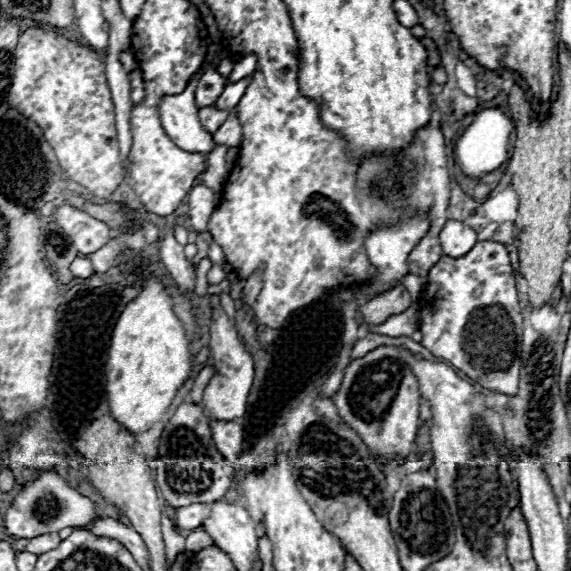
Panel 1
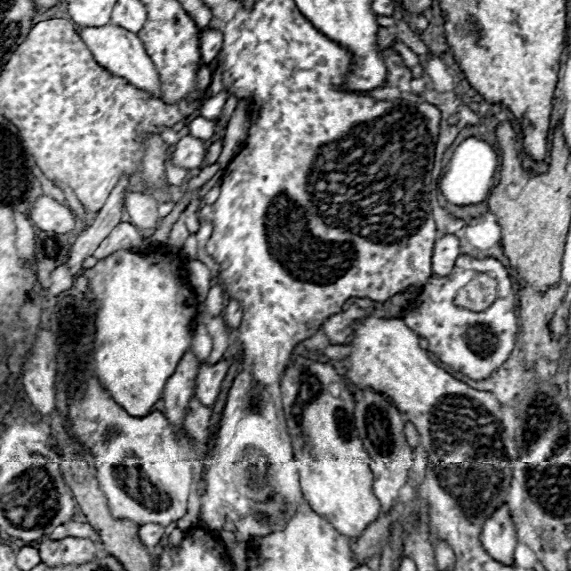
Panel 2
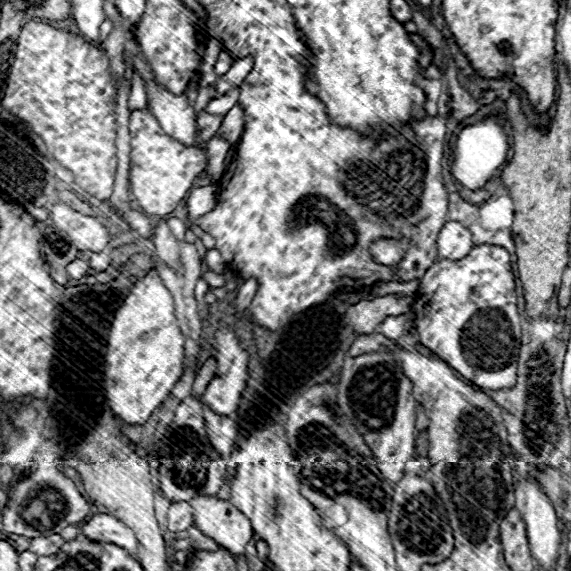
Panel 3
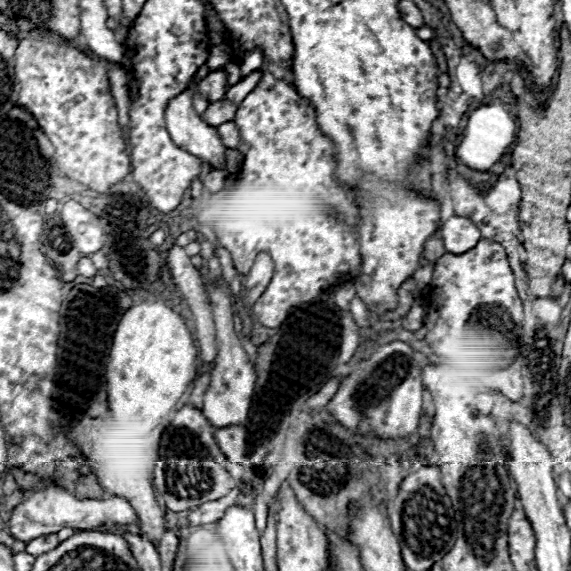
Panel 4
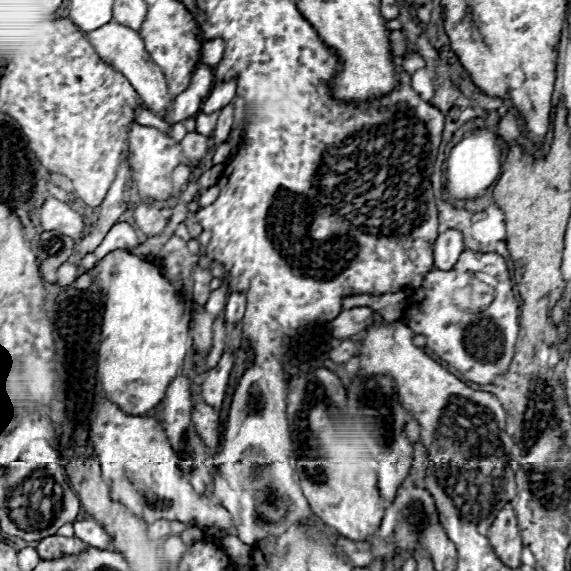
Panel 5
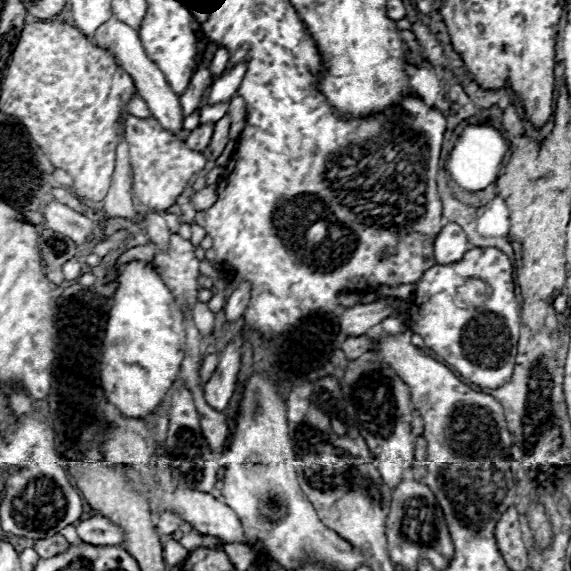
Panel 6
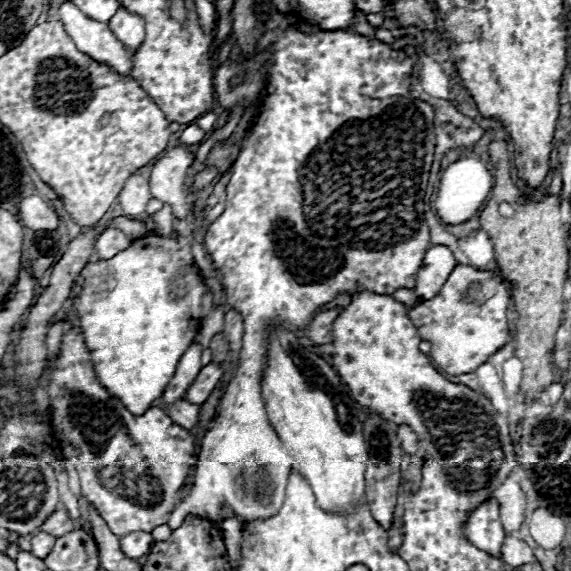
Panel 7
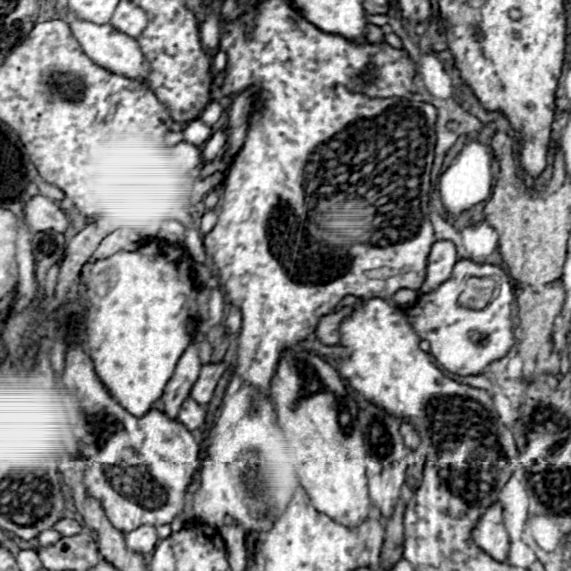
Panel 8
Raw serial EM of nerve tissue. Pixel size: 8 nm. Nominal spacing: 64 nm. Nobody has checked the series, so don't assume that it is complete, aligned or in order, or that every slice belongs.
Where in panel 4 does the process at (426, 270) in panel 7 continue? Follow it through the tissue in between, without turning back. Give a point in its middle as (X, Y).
(459, 235)

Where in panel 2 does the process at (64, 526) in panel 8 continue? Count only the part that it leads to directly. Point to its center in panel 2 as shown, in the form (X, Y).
(80, 530)

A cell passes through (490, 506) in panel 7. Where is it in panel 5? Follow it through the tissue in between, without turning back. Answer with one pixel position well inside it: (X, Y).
(504, 538)

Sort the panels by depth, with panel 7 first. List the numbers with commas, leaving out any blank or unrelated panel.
7, 8, 2, 5, 6, 3, 1, 4

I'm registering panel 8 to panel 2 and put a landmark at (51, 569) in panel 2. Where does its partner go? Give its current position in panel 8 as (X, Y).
(51, 569)

